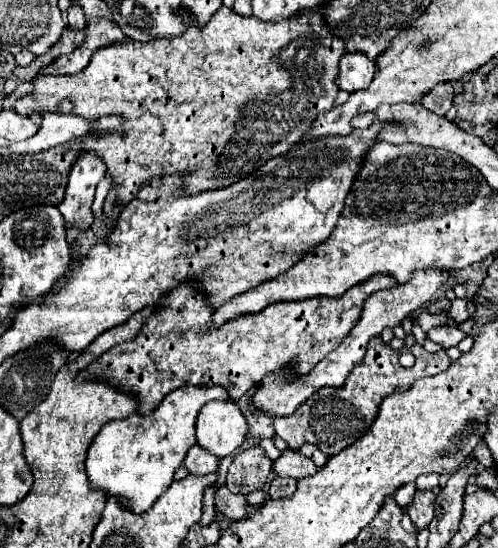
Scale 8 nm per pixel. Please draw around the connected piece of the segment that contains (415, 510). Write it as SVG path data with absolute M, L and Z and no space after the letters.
M418 490L412 504L406 508L406 514L412 518L412 522L422 530L430 524L434 518L434 492L432 490Z

